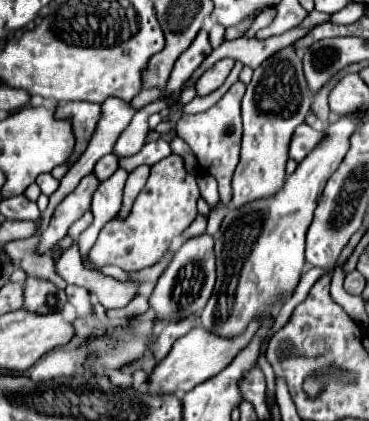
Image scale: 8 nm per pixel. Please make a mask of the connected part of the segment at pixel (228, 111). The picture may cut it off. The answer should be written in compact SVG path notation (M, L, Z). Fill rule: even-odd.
M236 81L228 93L208 111L204 113L196 113L196 115L182 115L174 127L176 135L180 139L184 139L188 143L188 147L192 149L192 153L196 155L200 167L214 175L218 181L218 189L220 189L220 199L224 203L224 207L228 207L230 199L232 199L232 173L238 165L238 155L240 155L240 139L242 139L242 119L240 119L240 101L242 95L246 91L246 85Z

